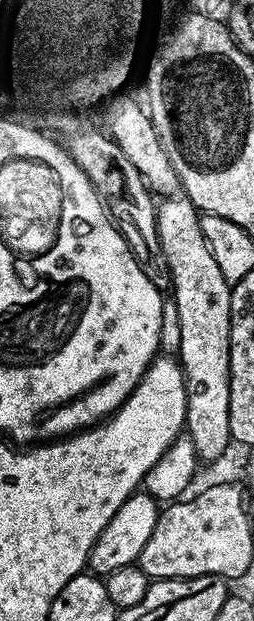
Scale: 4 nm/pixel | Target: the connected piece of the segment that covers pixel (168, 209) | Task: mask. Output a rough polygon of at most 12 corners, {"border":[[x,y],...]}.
{"border":[[187,197],[161,198],[184,418],[197,460],[230,433],[230,297]]}

